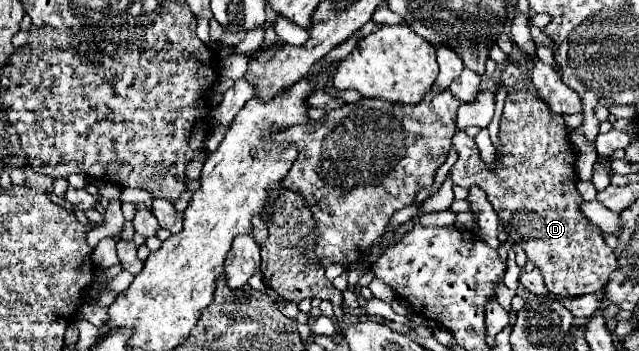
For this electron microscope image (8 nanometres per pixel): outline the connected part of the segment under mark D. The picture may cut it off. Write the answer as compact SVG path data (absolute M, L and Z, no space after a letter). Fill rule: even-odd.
M510 92L504 104L504 116L500 120L500 140L504 144L500 166L484 166L474 140L466 132L458 130L452 140L458 160L450 170L450 178L456 186L470 188L472 184L476 184L486 190L488 202L494 206L506 232L524 248L528 260L532 260L536 268L540 268L548 292L560 296L584 296L604 288L610 274L616 270L616 256L608 248L602 230L590 224L580 212L582 198L576 192L576 156L570 148L566 134L568 132L562 116L552 112L548 104L544 104L544 100L540 100L532 92Z

